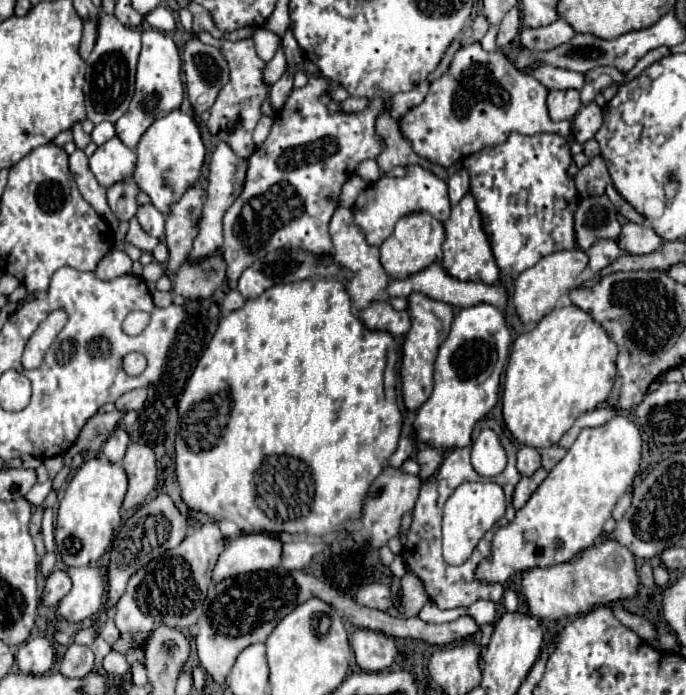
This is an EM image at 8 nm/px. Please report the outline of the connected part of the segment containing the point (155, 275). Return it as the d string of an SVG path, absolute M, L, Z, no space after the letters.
M154 260L143 267L142 278L146 282L156 282L164 274L165 272L161 269L160 264Z

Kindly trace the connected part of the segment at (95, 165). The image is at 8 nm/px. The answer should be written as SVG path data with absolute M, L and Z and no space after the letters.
M118 136L98 146L94 156L90 158L90 168L102 188L110 188L118 182L130 180L136 168L136 152L122 144Z

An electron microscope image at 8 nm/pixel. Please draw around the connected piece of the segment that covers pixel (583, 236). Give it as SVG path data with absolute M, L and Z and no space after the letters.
M606 194L584 198L576 210L576 240L578 248L588 252L598 240L618 242L622 224L616 218L616 208Z

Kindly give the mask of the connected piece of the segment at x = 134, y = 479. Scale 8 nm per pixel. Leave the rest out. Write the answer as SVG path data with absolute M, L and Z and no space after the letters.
M130 444L122 460L128 474L128 492L122 508L138 508L144 498L156 488L156 456L146 444Z

